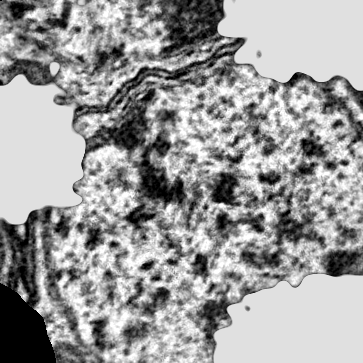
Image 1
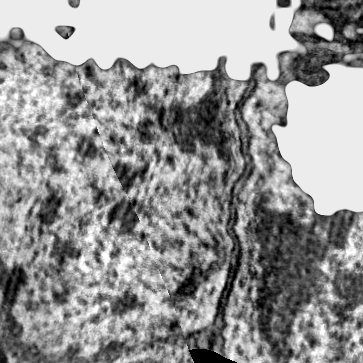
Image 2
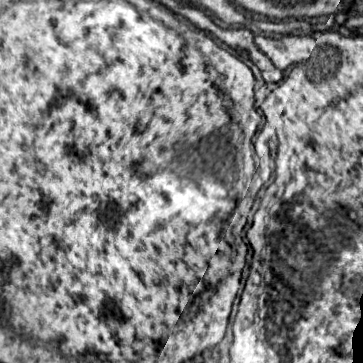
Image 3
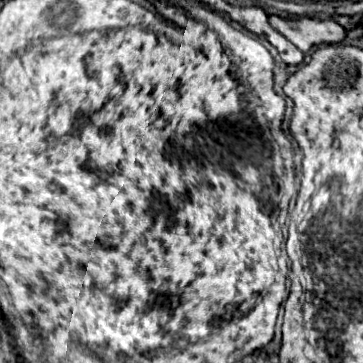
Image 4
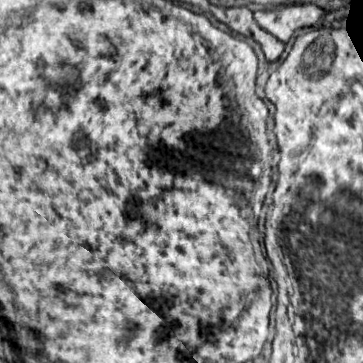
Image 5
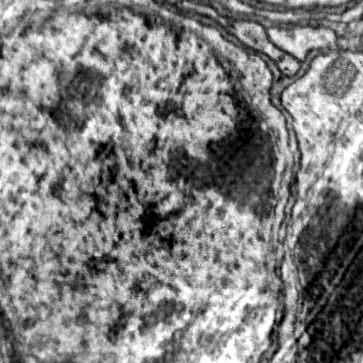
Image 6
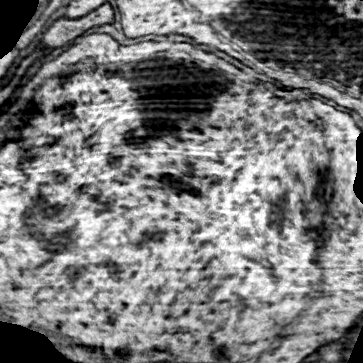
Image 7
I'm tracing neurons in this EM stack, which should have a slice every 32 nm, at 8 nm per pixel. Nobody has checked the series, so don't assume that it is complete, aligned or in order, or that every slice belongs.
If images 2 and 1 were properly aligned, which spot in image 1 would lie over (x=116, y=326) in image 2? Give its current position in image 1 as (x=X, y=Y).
(x=337, y=143)

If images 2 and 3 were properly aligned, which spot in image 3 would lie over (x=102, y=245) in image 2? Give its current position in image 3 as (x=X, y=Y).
(x=92, y=242)

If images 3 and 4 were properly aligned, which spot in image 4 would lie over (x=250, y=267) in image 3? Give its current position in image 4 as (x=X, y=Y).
(x=291, y=274)

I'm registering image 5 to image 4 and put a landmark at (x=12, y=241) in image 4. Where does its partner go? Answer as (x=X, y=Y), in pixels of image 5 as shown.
(x=33, y=253)

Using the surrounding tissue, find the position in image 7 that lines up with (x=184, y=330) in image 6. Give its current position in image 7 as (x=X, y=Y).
(x=303, y=208)

